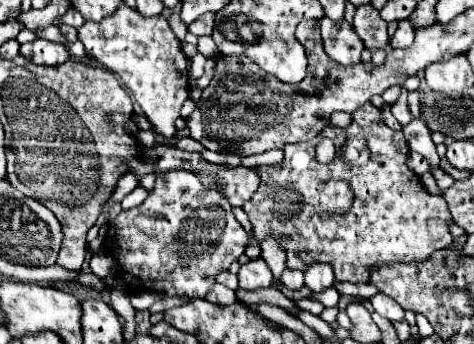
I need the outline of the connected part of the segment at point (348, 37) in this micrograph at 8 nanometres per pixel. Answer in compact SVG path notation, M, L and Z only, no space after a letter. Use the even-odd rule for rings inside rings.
M321 18L321 38L327 56L335 62L343 66L353 66L361 62L363 42L359 40L359 36L355 36L351 24L331 24L331 20Z

